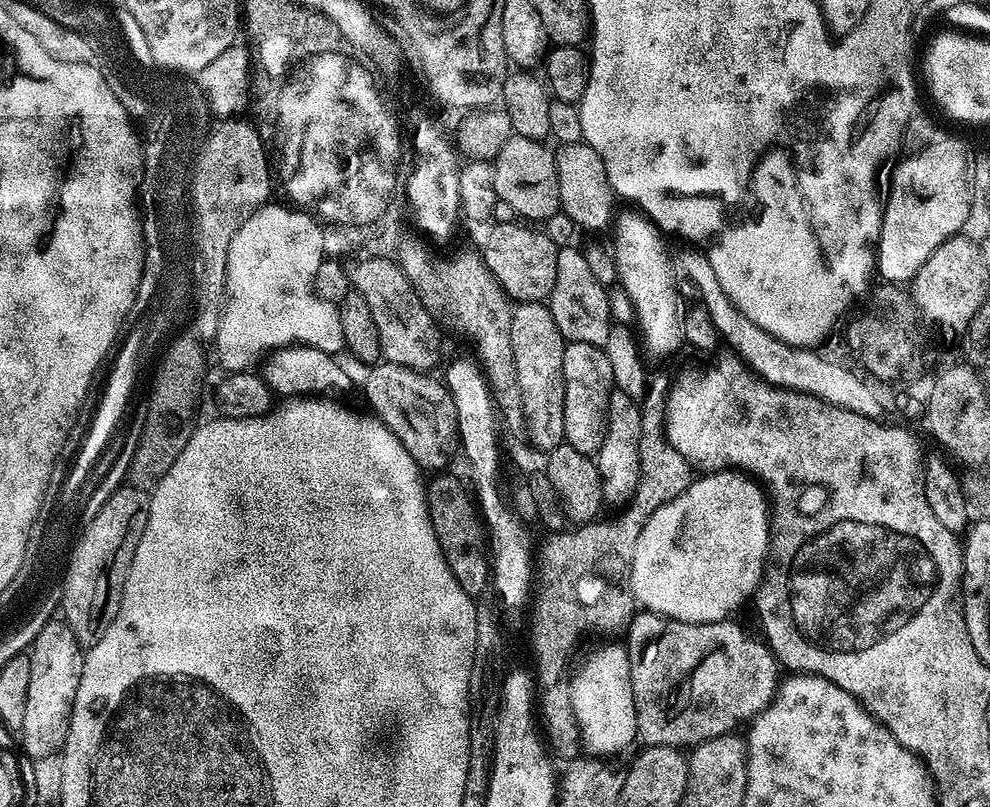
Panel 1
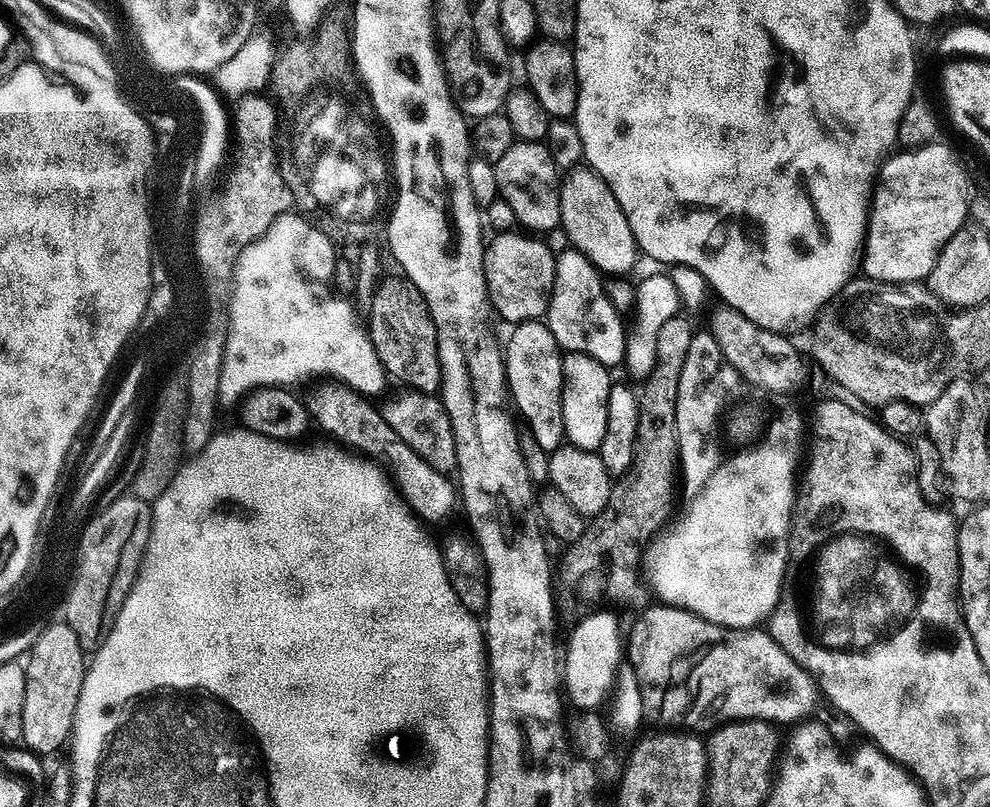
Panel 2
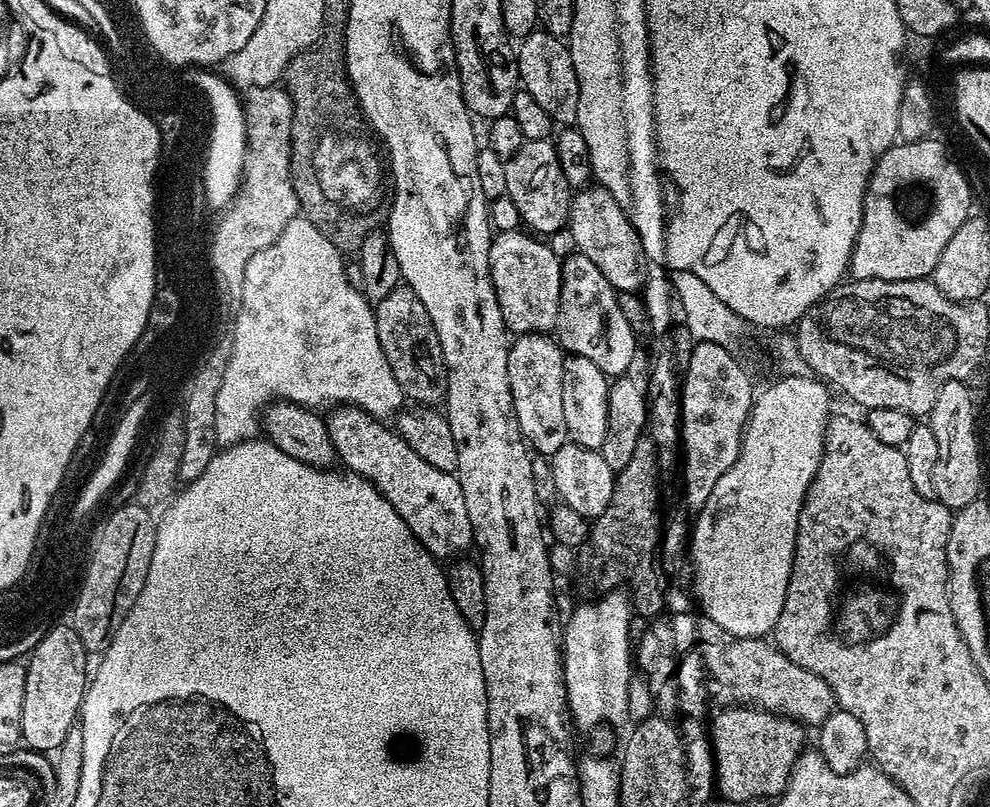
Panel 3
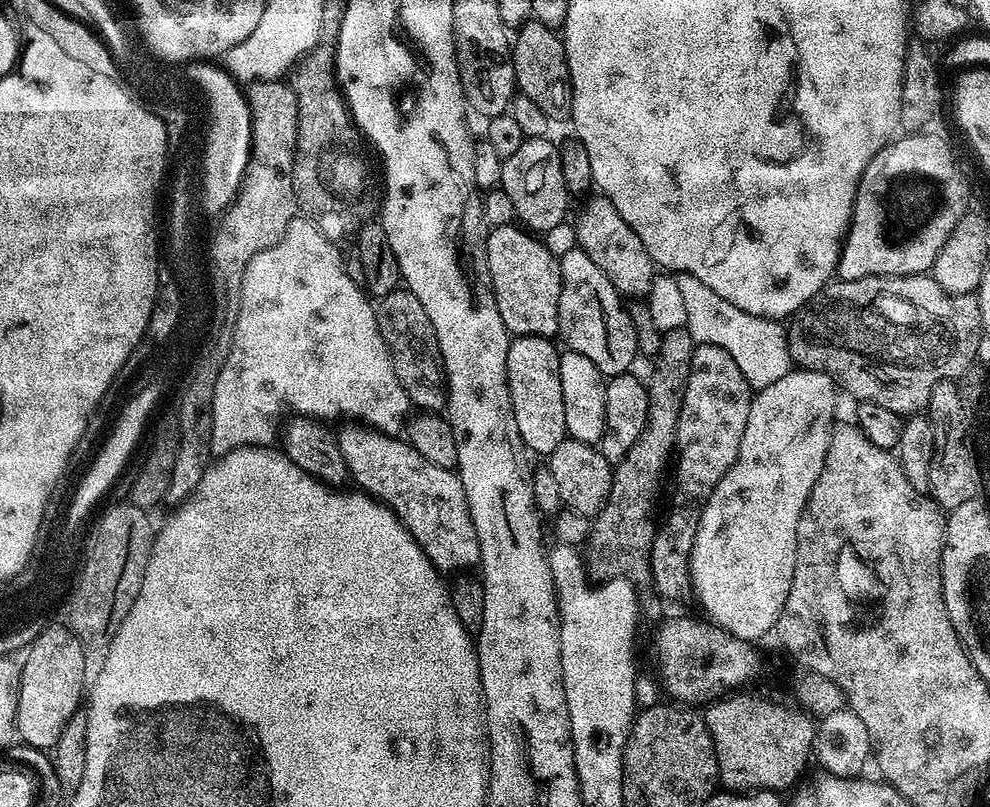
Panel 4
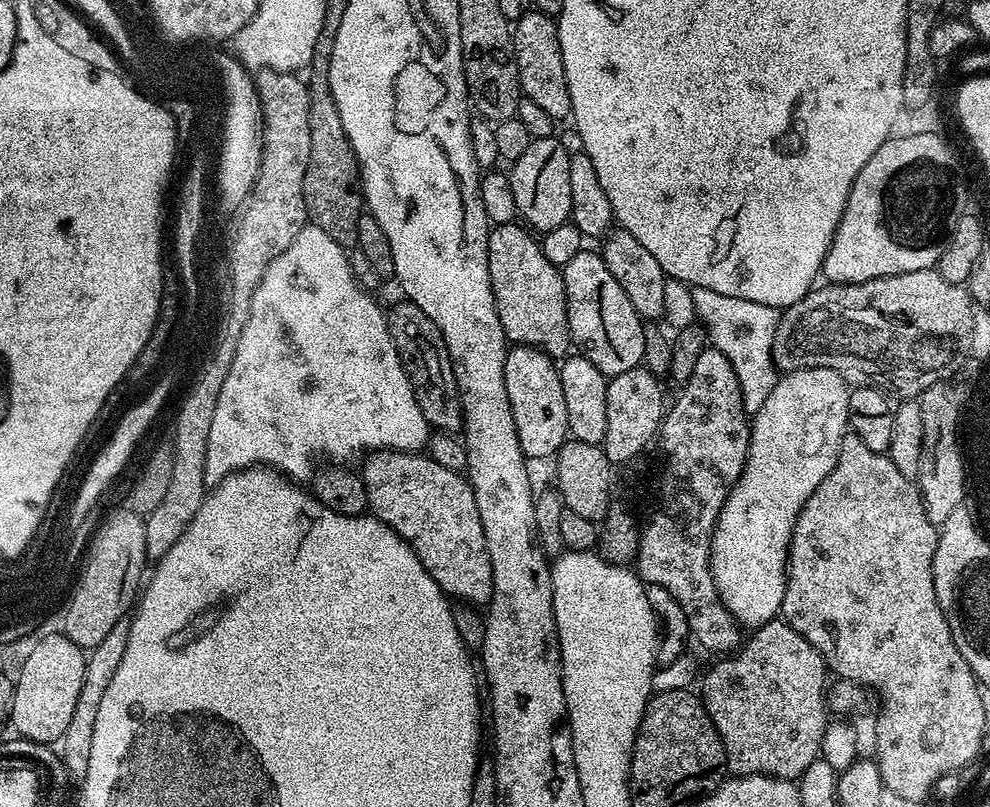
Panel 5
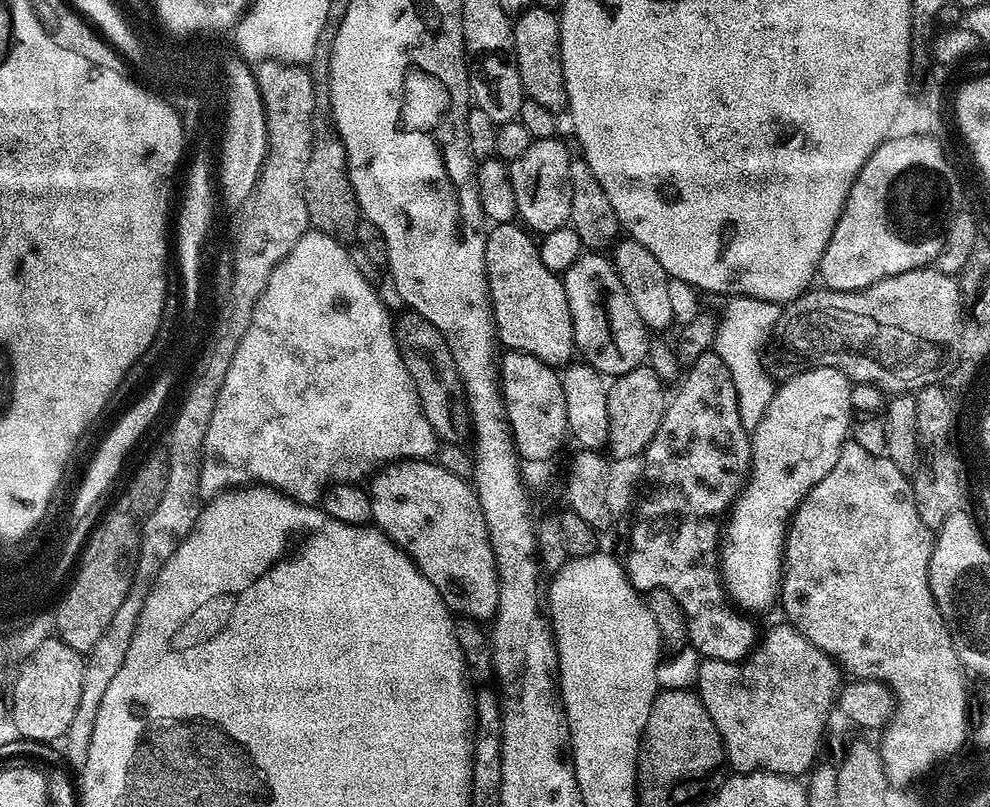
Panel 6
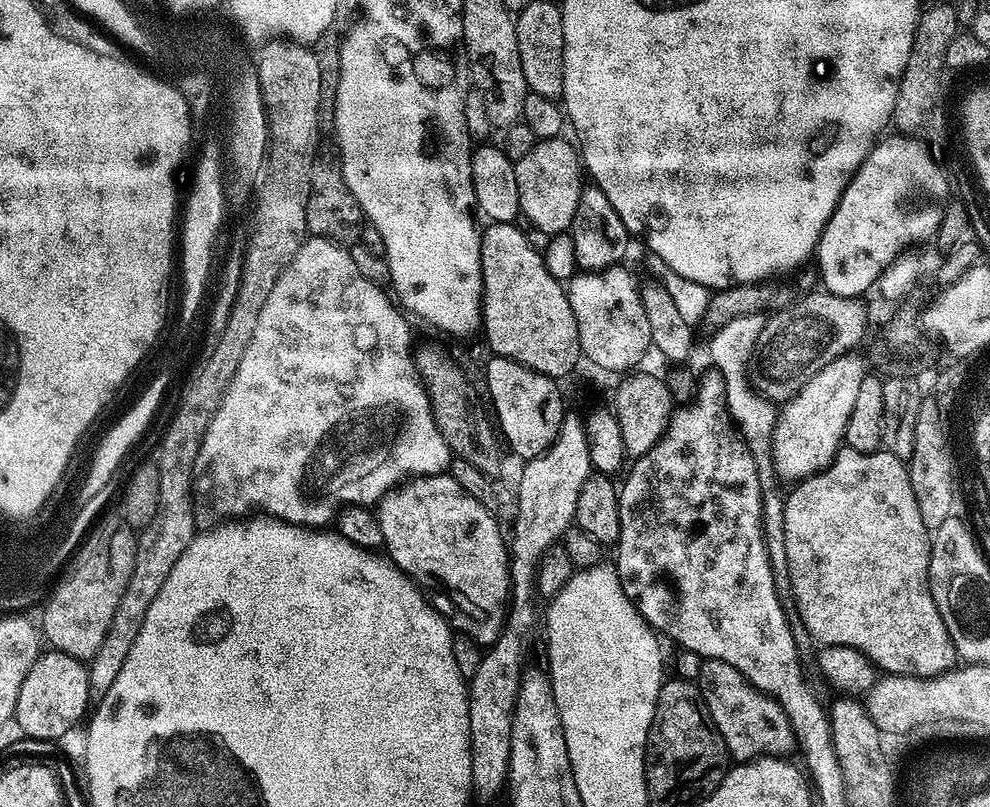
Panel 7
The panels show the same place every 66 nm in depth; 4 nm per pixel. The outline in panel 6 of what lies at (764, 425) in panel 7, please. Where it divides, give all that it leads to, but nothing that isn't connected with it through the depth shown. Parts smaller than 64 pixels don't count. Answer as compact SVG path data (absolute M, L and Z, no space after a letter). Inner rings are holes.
M734 296L727 303L728 309L725 310L724 316L722 312L719 317L720 325L716 331L714 351L720 355L722 362L726 362L734 378L734 390L738 394L738 418L742 418L742 426L752 434L762 422L772 401L774 382L764 369L762 353L778 322L782 308L775 300L759 300L753 296ZM739 308L744 308L744 317L740 320L740 337L731 340L731 336L736 332L736 324L732 319L735 318Z

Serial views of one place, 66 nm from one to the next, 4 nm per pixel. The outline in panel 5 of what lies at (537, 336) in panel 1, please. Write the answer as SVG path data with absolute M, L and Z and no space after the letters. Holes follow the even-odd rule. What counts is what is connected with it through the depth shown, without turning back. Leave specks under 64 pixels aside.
M527 346L509 347L504 363L506 394L510 398L510 410L514 414L514 426L518 430L518 442L529 461L555 457L564 441L569 439L566 418L566 398L562 395L560 369L553 357Z

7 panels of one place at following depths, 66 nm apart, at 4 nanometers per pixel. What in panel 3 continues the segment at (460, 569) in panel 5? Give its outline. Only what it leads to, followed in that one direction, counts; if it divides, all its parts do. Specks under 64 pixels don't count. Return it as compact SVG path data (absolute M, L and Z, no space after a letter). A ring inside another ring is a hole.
M336 406L331 409L332 413L327 413L326 423L328 425L328 433L332 439L332 444L336 448L336 455L342 461L344 460L343 467L351 472L355 472L358 476L363 476L364 479L368 480L376 489L381 492L383 496L390 502L390 506L394 506L394 510L398 510L400 517L407 522L408 528L411 529L412 533L416 535L417 540L420 541L420 545L427 550L430 555L435 556L437 561L444 562L447 556L451 558L459 557L468 547L473 547L474 544L474 533L470 526L470 518L468 517L468 511L466 510L466 498L462 494L462 486L460 481L456 479L455 475L451 472L443 472L438 470L435 466L430 466L430 462L426 462L422 458L418 458L418 454L414 454L414 450L410 450L410 446L403 438L399 436L391 427L388 428L387 423L381 422L377 417L371 416L369 412L363 412L361 408L355 406Z

